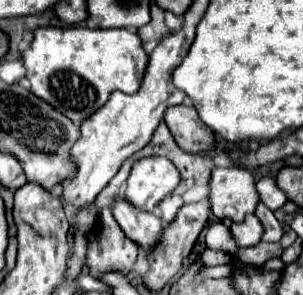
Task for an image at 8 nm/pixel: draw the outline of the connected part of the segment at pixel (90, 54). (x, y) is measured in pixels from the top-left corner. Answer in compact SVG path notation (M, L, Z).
M39 27L35 29L31 47L21 55L27 67L31 93L43 97L75 125L81 125L101 105L105 105L113 91L135 93L143 81L149 61L149 55L135 31L87 27Z

